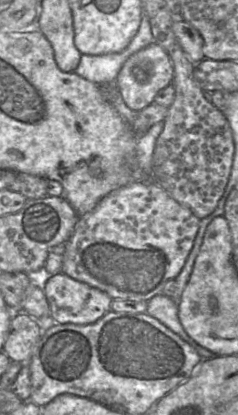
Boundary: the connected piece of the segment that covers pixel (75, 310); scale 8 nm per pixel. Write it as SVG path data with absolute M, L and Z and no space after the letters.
M63 273L53 275L46 282L43 291L50 306L50 316L58 324L90 324L112 311L112 298L108 294Z

